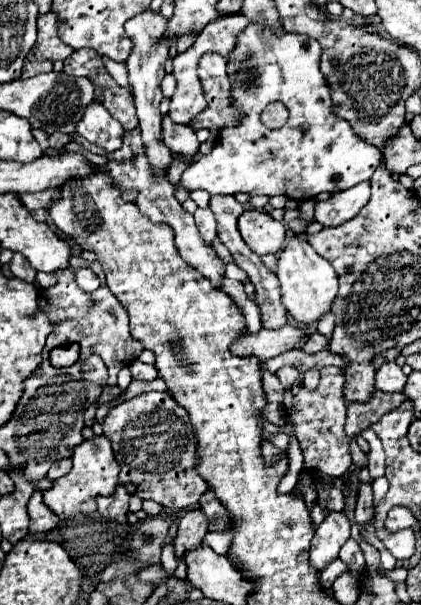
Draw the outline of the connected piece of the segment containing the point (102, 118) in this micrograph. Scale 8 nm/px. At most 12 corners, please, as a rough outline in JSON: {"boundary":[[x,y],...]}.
{"boundary":[[98,101],[78,135],[108,151],[122,147],[124,127]]}

